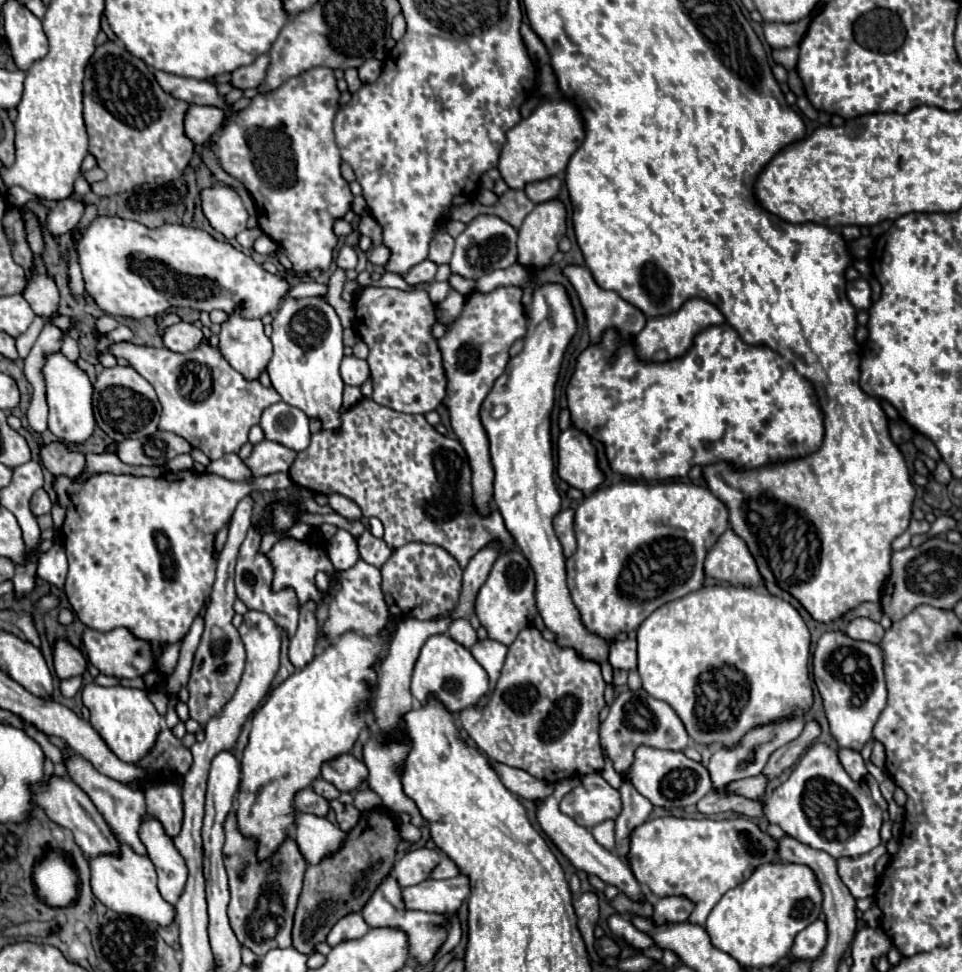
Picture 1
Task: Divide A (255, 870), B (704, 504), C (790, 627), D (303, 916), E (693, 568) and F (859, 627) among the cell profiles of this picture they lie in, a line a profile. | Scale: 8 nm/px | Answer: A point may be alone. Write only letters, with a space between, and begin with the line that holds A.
A
B E
C
D
F

